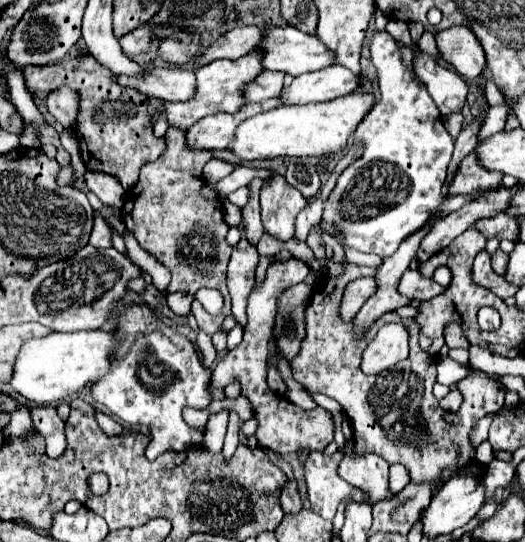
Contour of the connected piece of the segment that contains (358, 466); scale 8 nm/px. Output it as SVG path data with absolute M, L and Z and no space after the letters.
M347 441L345 449L347 457L339 465L339 475L347 479L351 485L361 487L371 495L371 503L391 497L387 491L389 483L389 463L383 461L379 455L363 455L363 457L353 457L353 443Z

